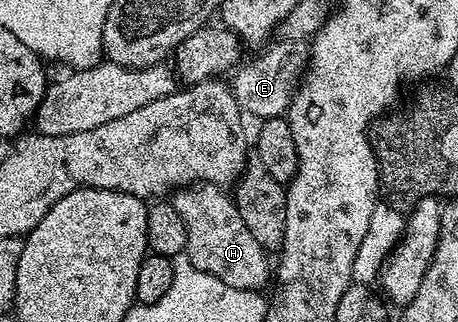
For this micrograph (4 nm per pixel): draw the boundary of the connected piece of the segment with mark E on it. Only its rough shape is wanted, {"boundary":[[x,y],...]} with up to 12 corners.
{"boundary":[[271,42],[229,80],[258,121],[289,112],[305,42]]}

